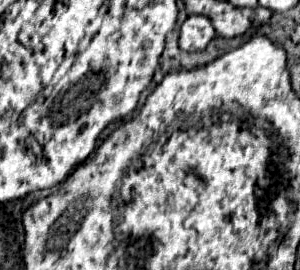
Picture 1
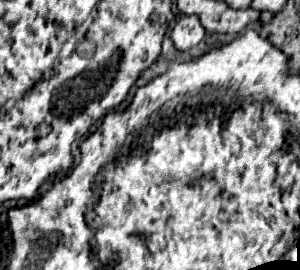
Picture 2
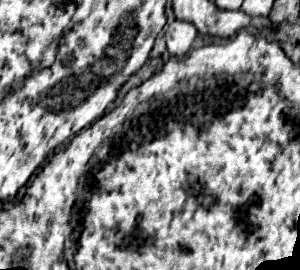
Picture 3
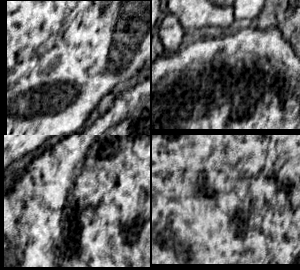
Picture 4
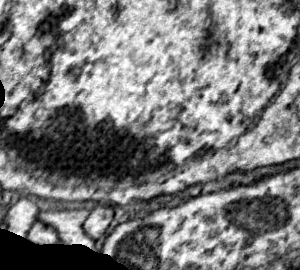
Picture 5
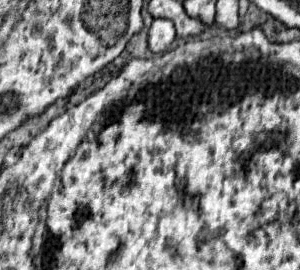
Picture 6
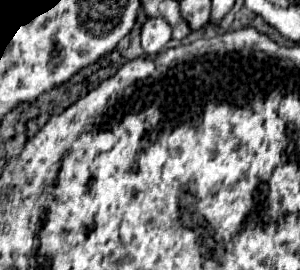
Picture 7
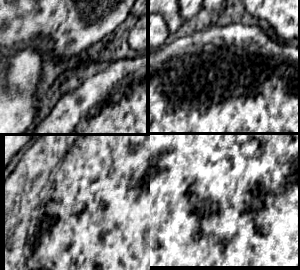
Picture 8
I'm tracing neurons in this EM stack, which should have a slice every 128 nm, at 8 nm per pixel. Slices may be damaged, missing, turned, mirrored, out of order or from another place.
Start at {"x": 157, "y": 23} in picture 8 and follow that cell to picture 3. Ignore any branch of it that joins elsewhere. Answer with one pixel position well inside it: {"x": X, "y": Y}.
{"x": 180, "y": 36}

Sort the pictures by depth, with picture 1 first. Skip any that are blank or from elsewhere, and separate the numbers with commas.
1, 2, 3, 4, 5, 6, 7, 8

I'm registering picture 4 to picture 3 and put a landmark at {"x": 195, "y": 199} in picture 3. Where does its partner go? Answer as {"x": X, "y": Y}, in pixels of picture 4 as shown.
{"x": 197, "y": 192}

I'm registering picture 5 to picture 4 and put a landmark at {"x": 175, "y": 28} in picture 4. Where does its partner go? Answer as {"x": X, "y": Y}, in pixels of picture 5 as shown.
{"x": 89, "y": 219}

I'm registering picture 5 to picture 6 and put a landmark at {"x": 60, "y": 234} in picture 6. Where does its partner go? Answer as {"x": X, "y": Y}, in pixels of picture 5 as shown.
{"x": 271, "y": 78}

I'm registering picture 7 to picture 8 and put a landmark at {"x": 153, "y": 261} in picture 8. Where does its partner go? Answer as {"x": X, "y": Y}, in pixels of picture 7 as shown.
{"x": 156, "y": 265}

